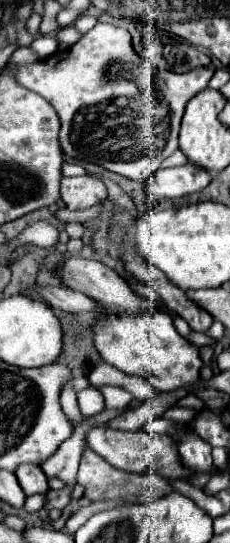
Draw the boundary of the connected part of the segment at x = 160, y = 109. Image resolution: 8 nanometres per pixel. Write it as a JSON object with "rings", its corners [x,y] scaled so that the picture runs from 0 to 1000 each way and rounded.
{"rings":[[[426,42],[330,83],[296,90],[243,94],[235,101],[191,105],[165,116],[70,123],[78,153],[183,175],[243,201],[270,227],[261,267],[296,289],[417,300],[470,315],[496,315],[609,337],[635,337],[687,315],[696,297],[713,297],[774,274],[774,241],[809,190],[817,182],[835,182],[835,175],[861,175],[904,160],[922,138],[930,123],[852,123],[817,134],[748,134],[635,120],[626,109],[600,98],[583,98],[565,61],[478,42]]]}

